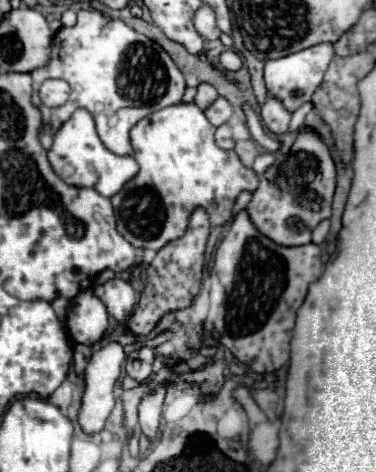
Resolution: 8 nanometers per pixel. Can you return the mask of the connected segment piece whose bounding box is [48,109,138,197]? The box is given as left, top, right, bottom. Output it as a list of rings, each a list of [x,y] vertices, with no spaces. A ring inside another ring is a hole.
[[[78,109],[56,133],[52,149],[48,151],[50,165],[54,173],[68,185],[72,187],[92,187],[104,197],[116,195],[132,177],[138,173],[138,163],[134,157],[120,157],[108,151],[96,129],[94,129],[94,119],[86,109]]]

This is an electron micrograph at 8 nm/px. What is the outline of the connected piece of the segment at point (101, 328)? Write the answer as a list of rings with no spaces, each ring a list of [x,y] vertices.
[[[86,289],[72,299],[66,313],[66,325],[74,343],[94,345],[108,331],[108,311],[104,303]]]

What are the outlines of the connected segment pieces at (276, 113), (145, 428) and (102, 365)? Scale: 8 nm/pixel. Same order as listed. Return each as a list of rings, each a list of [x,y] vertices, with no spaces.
[[[268,97],[262,105],[262,121],[272,133],[286,133],[290,123],[290,113],[284,109],[284,103],[278,97]]]
[[[160,383],[154,391],[150,391],[148,395],[144,395],[142,401],[140,401],[140,405],[138,405],[140,429],[150,439],[154,439],[158,435],[160,411],[162,411],[162,403],[164,403],[164,397],[166,397],[166,389],[168,389],[168,383]]]
[[[110,341],[106,343],[102,349],[94,351],[90,361],[88,361],[88,367],[86,367],[86,389],[84,389],[84,399],[82,399],[82,409],[80,409],[80,415],[78,415],[78,421],[80,421],[80,427],[86,431],[86,433],[96,433],[96,431],[102,431],[104,427],[104,421],[106,417],[110,415],[112,407],[114,407],[114,385],[120,377],[120,371],[122,371],[122,365],[124,365],[124,347],[116,341]]]

